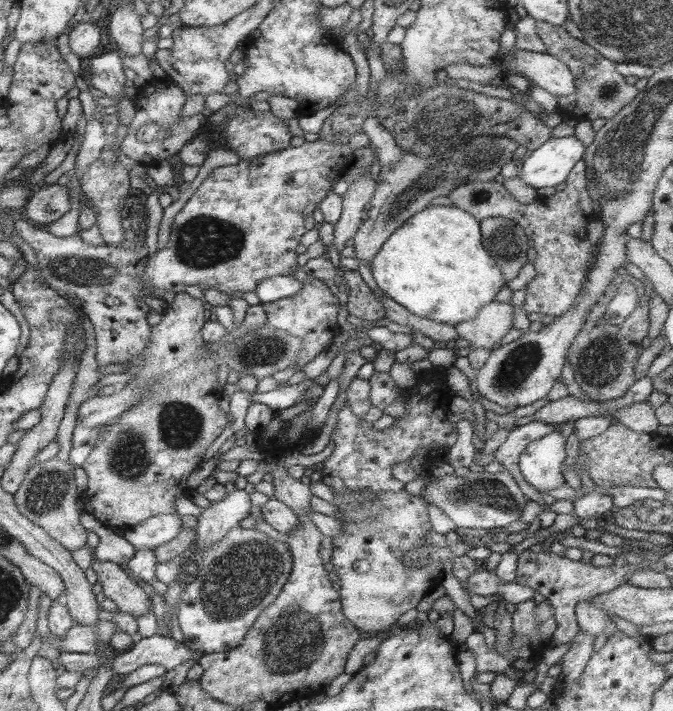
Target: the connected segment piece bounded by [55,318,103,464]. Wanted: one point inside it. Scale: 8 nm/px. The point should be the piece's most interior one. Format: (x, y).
(85, 386)

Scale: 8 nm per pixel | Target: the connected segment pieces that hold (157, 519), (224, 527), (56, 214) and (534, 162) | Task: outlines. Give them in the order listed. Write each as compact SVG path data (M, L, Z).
M161 514L151 516L143 524L137 524L135 528L125 528L123 538L137 548L157 548L161 544L171 542L181 532L181 516L173 514Z
M229 486L227 496L215 502L209 502L207 508L199 510L197 516L197 552L211 546L215 540L223 538L229 530L237 528L251 508L251 498L247 492Z
M41 186L35 188L27 200L25 216L39 226L51 224L59 220L65 212L69 212L69 188L67 186Z
M549 138L523 158L517 178L533 190L555 188L565 182L573 166L583 160L585 146L577 138Z

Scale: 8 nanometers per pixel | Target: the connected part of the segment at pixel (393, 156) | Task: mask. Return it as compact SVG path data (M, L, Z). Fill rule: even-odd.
M365 116L363 118L363 132L369 136L369 144L377 148L379 166L381 164L397 164L399 162L403 150L397 146L397 142L393 140L391 132L387 132L383 128L383 124L379 122L379 118Z

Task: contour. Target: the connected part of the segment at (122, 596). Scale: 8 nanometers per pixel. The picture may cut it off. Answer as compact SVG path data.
M93 562L91 570L97 574L97 582L101 582L103 596L113 600L119 612L131 614L133 618L141 618L151 612L149 594L143 592L135 582L127 578L127 574L115 562Z

